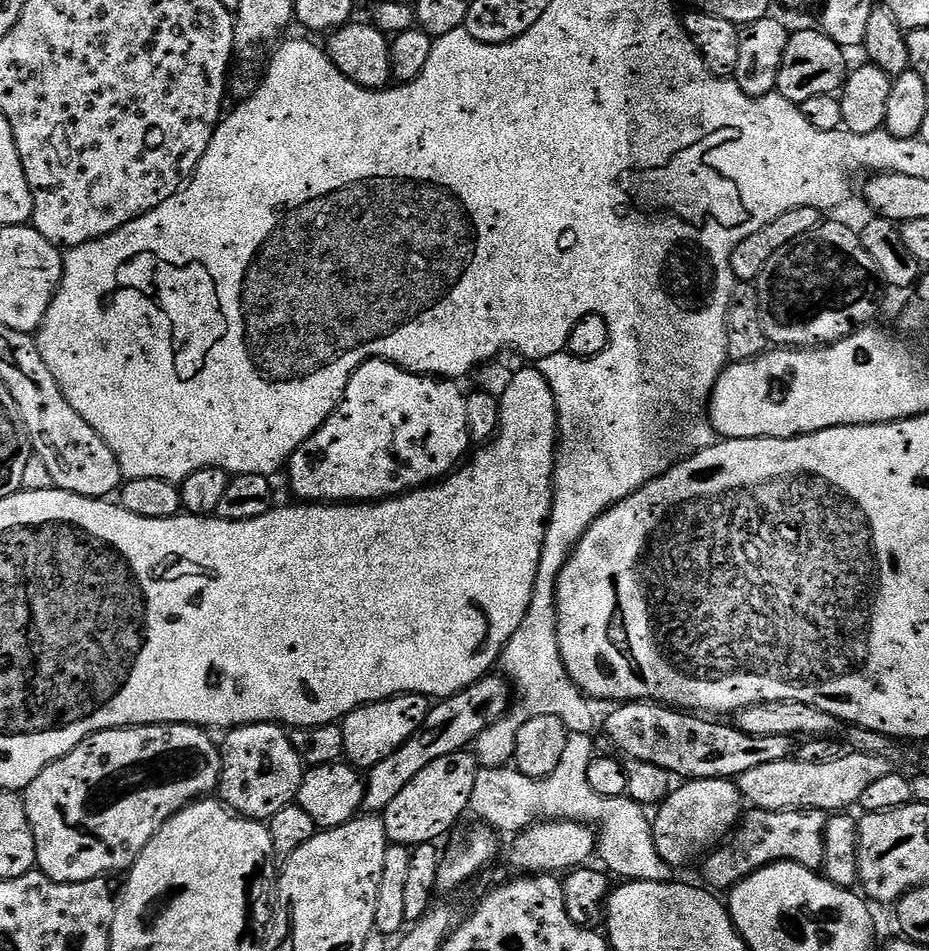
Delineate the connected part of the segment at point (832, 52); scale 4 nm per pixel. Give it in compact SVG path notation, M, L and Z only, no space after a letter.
M813 28L793 31L789 35L786 54L782 54L782 66L778 66L776 92L797 106L806 102L806 98L818 98L818 94L839 93L850 71L850 63L844 57L847 56L845 49L836 45L824 31Z

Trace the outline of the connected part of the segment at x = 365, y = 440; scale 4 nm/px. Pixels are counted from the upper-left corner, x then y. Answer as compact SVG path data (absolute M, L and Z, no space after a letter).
M367 360L365 364L358 366L346 386L340 404L332 411L330 418L326 418L324 425L313 436L306 438L306 442L302 442L302 446L298 446L298 450L288 459L286 473L288 472L288 484L296 495L293 497L297 501L313 504L370 504L377 500L388 500L392 496L403 496L406 492L413 492L416 488L445 479L465 459L469 451L468 444L470 445L466 426L466 396L463 391L460 393L456 384L459 383L452 378L433 378L427 374L408 372L397 364L391 364L389 360Z

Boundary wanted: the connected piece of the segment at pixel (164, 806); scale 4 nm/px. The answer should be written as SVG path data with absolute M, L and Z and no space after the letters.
M138 724L131 728L111 728L105 732L96 732L88 736L70 754L66 754L60 760L54 761L34 782L30 782L23 789L22 795L26 806L26 818L30 822L30 830L34 834L34 846L36 847L36 868L43 872L54 882L63 884L77 884L87 880L99 880L107 877L107 872L120 872L131 869L132 863L142 854L142 850L166 826L171 816L178 814L188 804L195 800L211 797L220 787L220 771L222 770L221 749L215 748L207 738L203 727L195 724Z

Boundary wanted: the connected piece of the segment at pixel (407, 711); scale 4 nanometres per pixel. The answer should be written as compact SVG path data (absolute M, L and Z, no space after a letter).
M413 692L391 696L389 700L379 700L354 709L342 721L344 760L357 770L378 766L382 758L390 758L394 750L401 748L419 728L424 727L429 711L429 697L419 696Z

